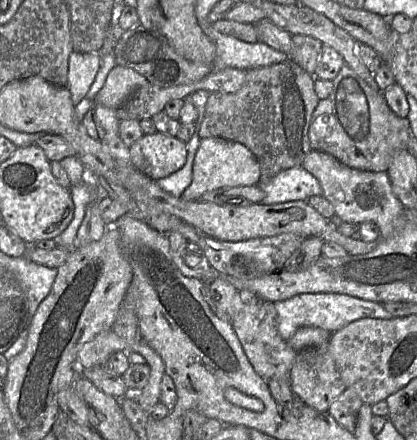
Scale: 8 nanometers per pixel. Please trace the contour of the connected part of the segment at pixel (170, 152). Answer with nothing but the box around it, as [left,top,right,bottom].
[129,132,186,180]

